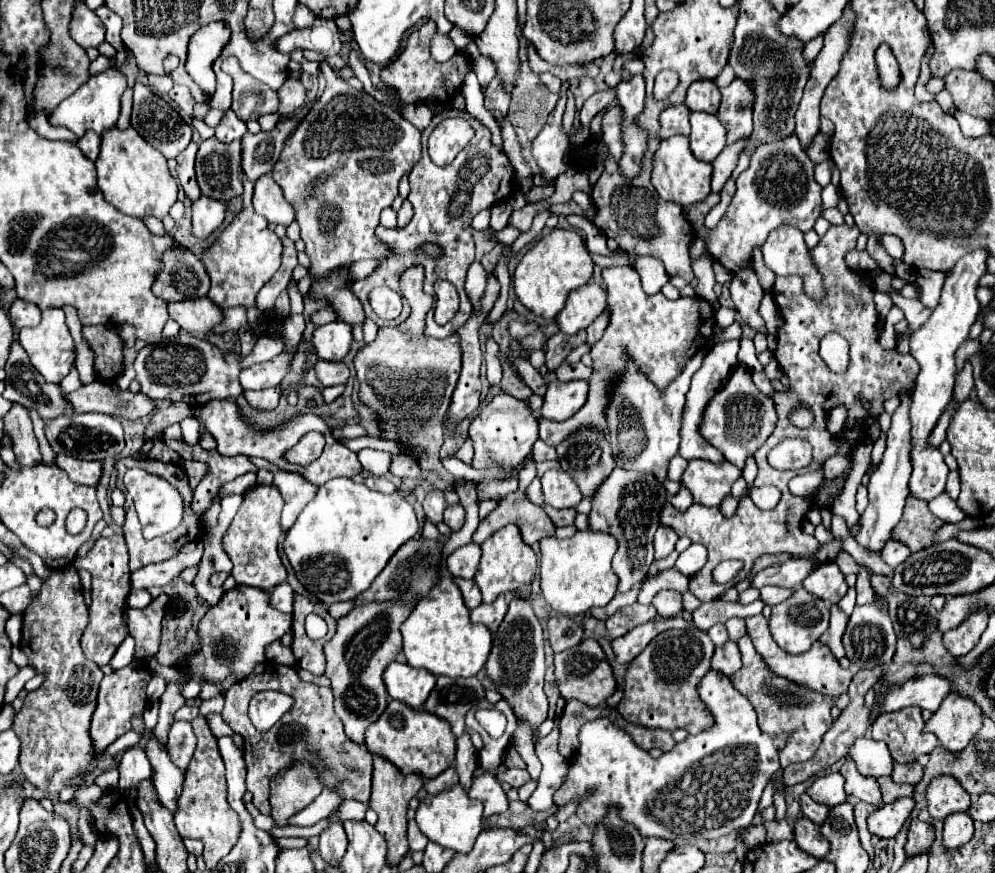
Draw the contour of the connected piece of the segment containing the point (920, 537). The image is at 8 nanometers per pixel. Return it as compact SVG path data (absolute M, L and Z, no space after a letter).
M909 495L903 511L901 522L893 530L893 538L905 542L913 552L925 548L933 538L933 532L943 522L931 514L927 502L921 502Z

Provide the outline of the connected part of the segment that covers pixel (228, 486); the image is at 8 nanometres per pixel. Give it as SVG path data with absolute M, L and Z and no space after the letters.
M247 472L243 476L237 476L235 480L231 482L223 482L213 498L213 502L221 502L227 494L243 494L247 490L251 490L251 486L256 485L257 474L255 472Z

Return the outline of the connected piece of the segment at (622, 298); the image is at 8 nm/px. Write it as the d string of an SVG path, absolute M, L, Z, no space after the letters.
M609 266L603 268L603 280L607 284L607 304L611 310L609 326L605 328L603 338L591 348L593 358L593 374L589 378L589 394L587 402L579 412L575 412L565 422L547 422L539 418L539 438L543 438L551 446L559 446L569 434L577 434L583 428L595 430L609 438L609 422L607 422L607 402L611 402L611 388L615 386L615 374L619 374L619 366L623 366L623 358L631 358L643 374L659 390L665 390L683 370L685 362L699 350L701 342L701 326L705 324L705 312L713 312L713 306L699 296L667 300L661 292L655 296L647 296L641 288L639 274L630 266Z

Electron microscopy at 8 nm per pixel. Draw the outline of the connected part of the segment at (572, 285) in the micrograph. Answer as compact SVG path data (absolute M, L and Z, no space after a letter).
M555 228L551 234L543 236L517 264L513 274L515 294L519 302L535 316L551 320L563 310L569 292L589 282L589 278L593 276L593 266L595 264L587 252L583 236L573 230Z

